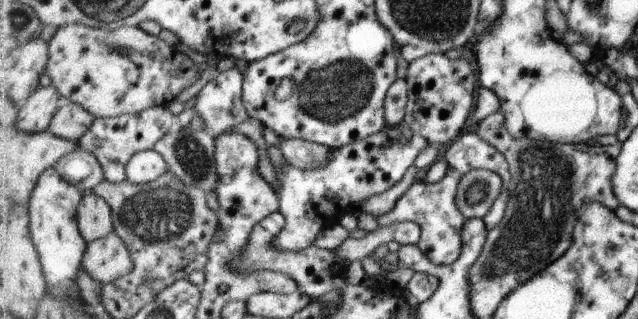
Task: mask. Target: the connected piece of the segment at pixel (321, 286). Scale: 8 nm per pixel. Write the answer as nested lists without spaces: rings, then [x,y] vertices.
[[[280,211],[275,212],[267,216],[267,219],[263,220],[254,229],[254,232],[251,232],[251,239],[247,242],[247,247],[243,248],[243,252],[230,258],[230,267],[235,270],[235,274],[242,276],[244,282],[253,282],[253,276],[257,272],[263,272],[263,270],[279,272],[279,274],[295,280],[299,290],[306,293],[312,300],[319,300],[321,296],[329,294],[331,290],[343,290],[348,285],[349,263],[341,256],[337,256],[333,250],[319,248],[316,245],[299,252],[281,252],[275,248],[273,240],[276,240],[282,231],[284,219],[285,217]]]

